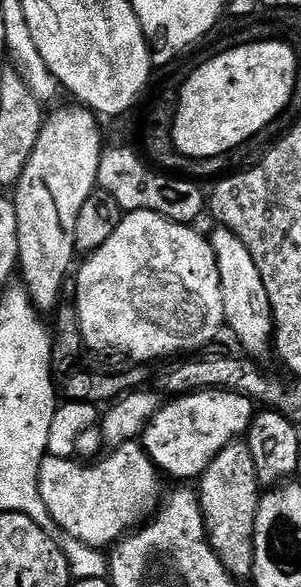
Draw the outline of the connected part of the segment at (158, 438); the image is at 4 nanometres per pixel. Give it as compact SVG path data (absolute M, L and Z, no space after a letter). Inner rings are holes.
M198 391L184 396L176 396L169 405L163 405L155 413L155 418L147 425L141 436L141 444L148 456L168 477L193 477L199 479L203 472L211 466L211 461L219 453L224 452L234 437L241 438L248 432L251 420L257 413L256 406L248 397L228 391Z

